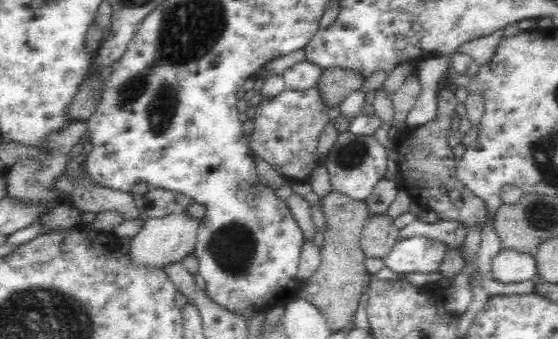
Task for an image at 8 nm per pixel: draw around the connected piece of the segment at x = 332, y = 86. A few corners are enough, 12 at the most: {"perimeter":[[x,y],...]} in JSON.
{"perimeter":[[346,69],[323,71],[316,85],[328,109],[339,107],[365,81]]}

